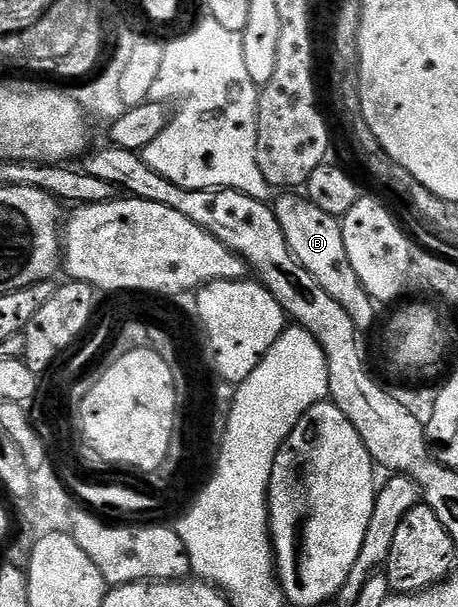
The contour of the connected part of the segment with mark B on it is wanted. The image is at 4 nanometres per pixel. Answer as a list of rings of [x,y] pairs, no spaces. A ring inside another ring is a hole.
[[[283,193],[274,200],[274,215],[281,225],[286,243],[290,251],[297,257],[305,270],[321,285],[323,291],[333,297],[348,314],[356,331],[366,333],[375,321],[376,304],[360,283],[353,265],[349,262],[345,252],[344,235],[340,220],[331,214],[325,213],[306,196],[299,193]]]

